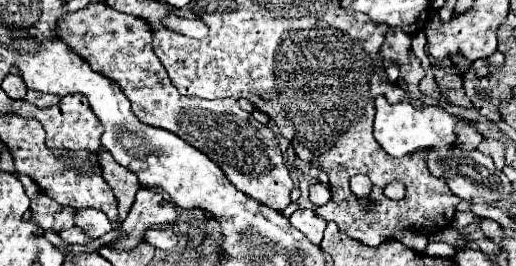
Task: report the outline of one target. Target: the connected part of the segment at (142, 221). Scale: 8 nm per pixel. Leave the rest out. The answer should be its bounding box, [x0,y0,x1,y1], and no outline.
[107,188,177,250]

